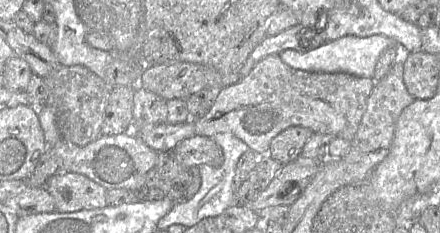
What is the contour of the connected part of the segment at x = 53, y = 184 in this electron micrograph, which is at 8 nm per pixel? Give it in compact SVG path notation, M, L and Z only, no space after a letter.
M58 172L45 184L53 197L55 212L78 212L108 206L107 190L88 177L73 172Z

